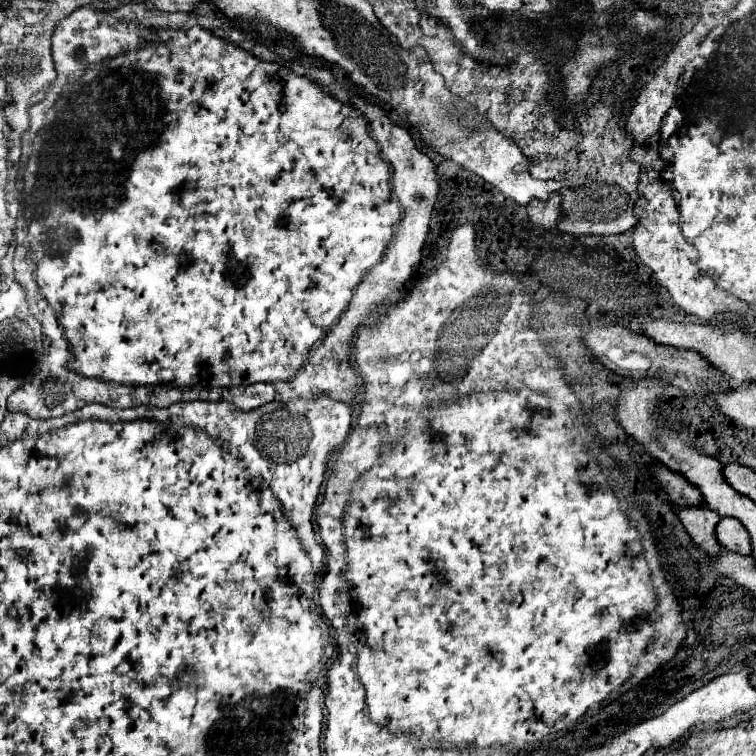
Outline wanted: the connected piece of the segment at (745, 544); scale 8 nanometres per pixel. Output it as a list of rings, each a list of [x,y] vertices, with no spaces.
[[[732,517],[720,519],[720,523],[716,527],[716,537],[718,537],[720,545],[728,551],[736,551],[736,553],[744,553],[744,555],[752,553],[752,541],[748,537],[748,531],[744,529],[744,525],[740,525],[740,521],[736,521]]]

